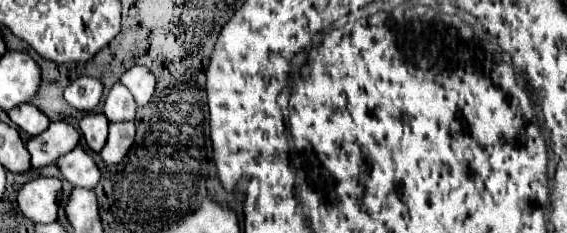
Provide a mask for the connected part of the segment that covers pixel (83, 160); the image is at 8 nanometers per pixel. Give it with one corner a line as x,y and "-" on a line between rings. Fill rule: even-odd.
74,148
62,160
56,164
62,172
62,176
72,184
72,186
82,186
82,188
94,188
100,180
100,170
94,164
92,156
82,148

